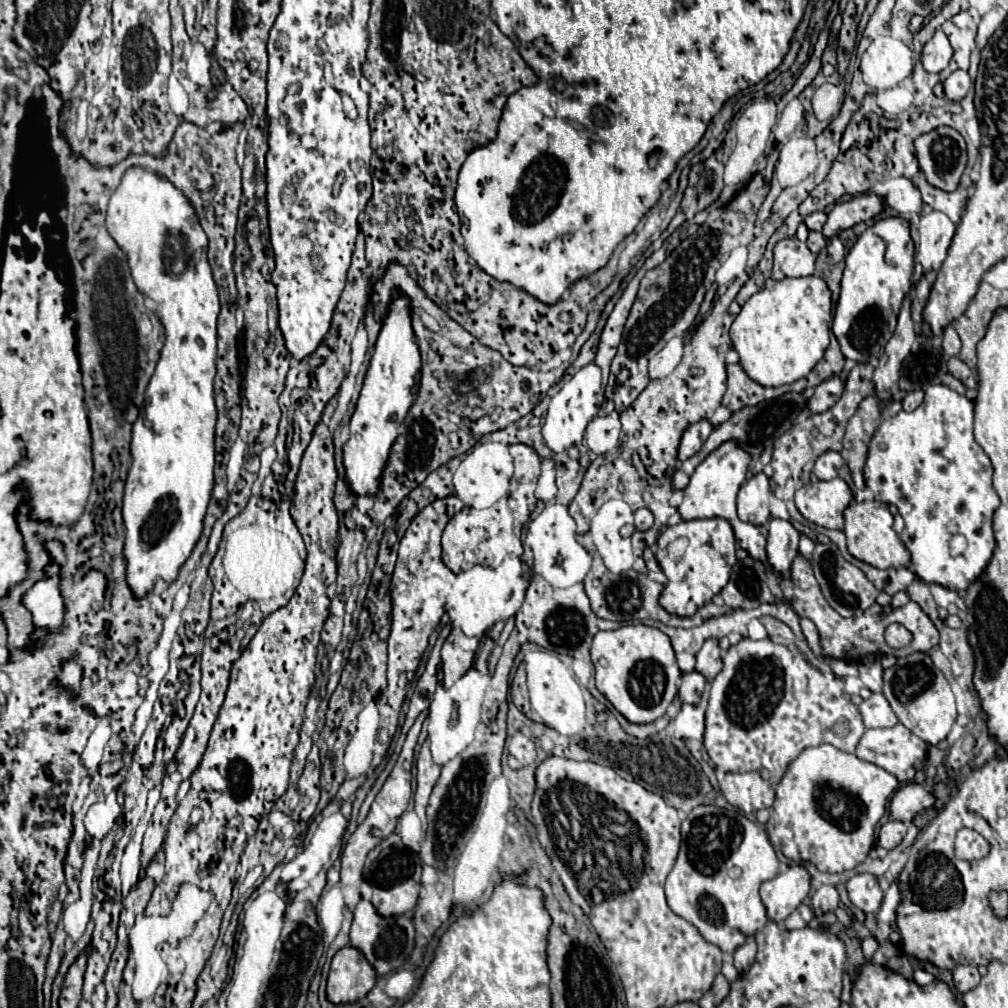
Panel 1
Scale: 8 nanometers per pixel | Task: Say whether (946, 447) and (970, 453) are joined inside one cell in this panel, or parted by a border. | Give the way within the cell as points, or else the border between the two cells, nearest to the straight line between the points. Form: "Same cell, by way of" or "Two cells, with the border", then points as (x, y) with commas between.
Same cell, by way of (958, 450)

